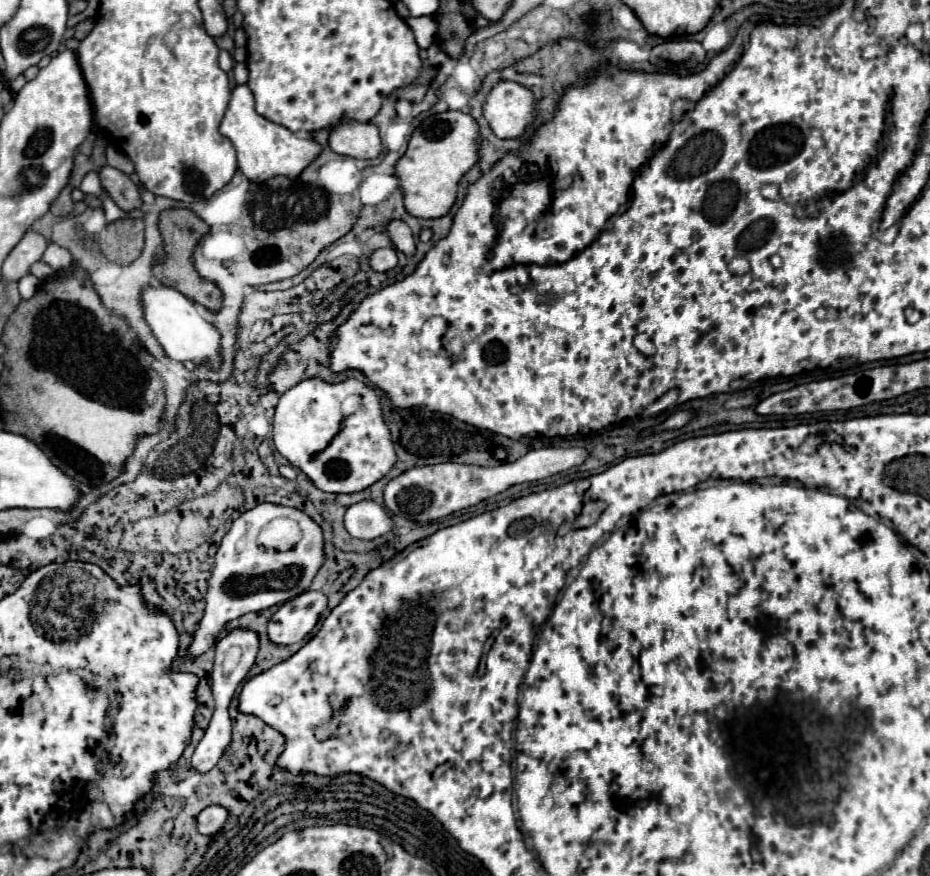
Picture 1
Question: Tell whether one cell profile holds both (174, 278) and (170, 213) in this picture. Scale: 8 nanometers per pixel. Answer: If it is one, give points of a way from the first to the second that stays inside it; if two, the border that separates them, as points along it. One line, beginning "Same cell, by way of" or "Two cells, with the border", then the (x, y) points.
Same cell, by way of (180, 245)

